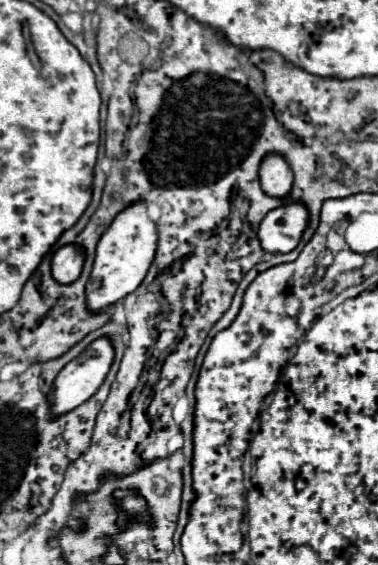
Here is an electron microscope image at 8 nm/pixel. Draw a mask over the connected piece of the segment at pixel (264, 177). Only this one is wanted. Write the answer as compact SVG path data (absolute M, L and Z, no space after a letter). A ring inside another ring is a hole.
M272 154L264 158L260 166L260 184L268 196L288 198L288 192L292 190L292 180L294 174L282 156Z

